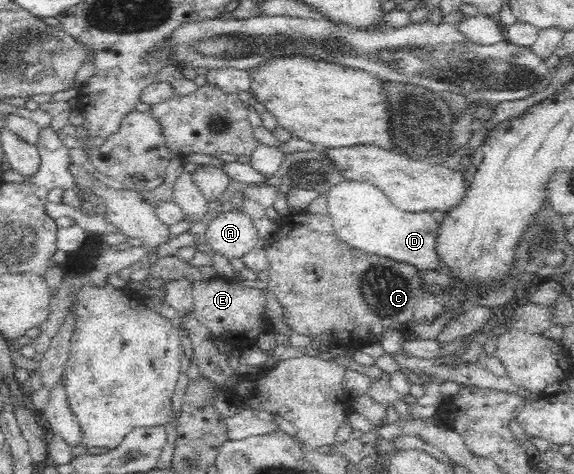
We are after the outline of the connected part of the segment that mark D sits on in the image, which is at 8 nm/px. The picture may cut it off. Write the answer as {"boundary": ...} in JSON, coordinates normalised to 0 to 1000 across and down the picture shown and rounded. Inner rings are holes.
{"boundary":[[[599,378],[577,392],[564,411],[582,492],[611,525],[714,557],[732,572],[777,572],[758,534],[765,470],[751,447],[704,447],[690,439],[657,392],[639,384]]]}

